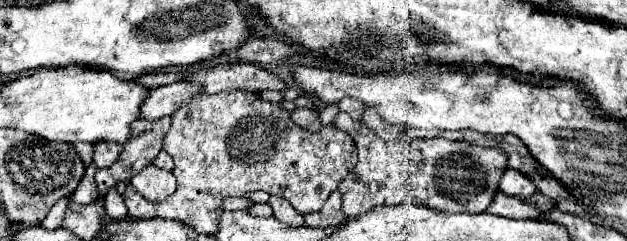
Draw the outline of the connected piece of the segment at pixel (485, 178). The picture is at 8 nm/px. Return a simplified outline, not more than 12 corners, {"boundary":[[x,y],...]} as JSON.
{"boundary":[[345,112],[347,218],[419,204],[479,214],[505,152],[443,138],[385,142]]}

